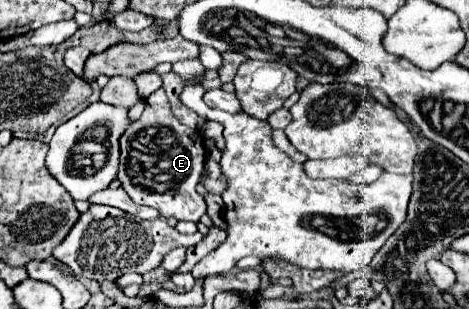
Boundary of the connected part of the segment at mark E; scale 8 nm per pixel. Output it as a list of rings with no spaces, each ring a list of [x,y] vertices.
[[[162,88],[146,98],[146,108],[140,120],[120,138],[120,152],[118,180],[134,202],[156,208],[164,218],[200,220],[206,212],[206,202],[196,192],[196,184],[204,170],[204,138],[198,130],[182,126],[174,118]]]

